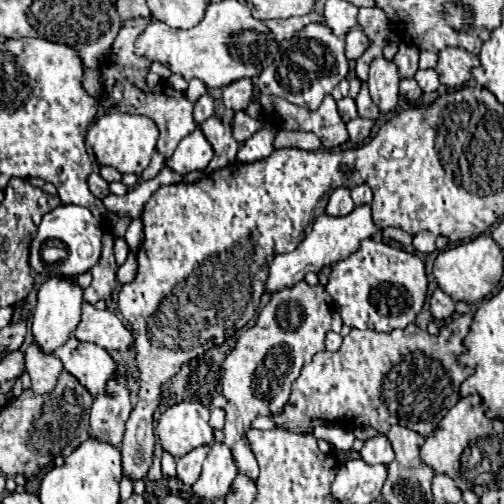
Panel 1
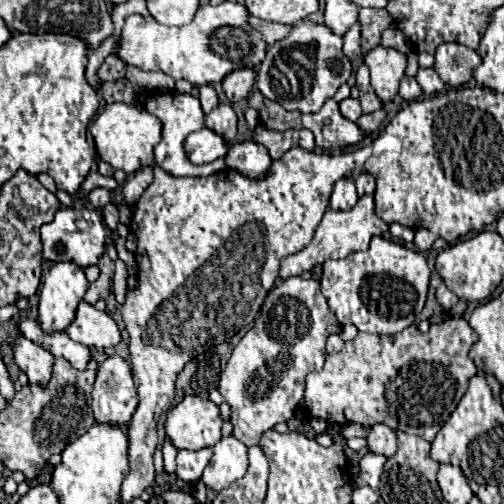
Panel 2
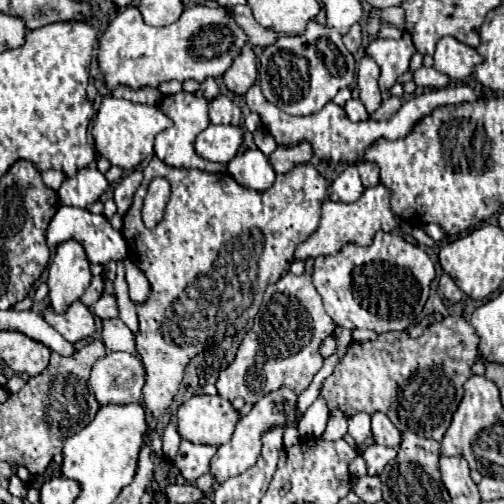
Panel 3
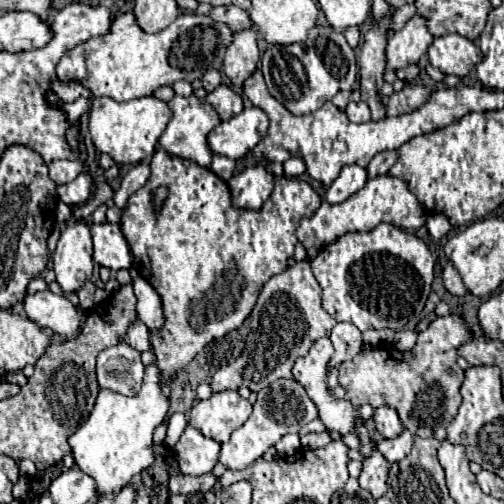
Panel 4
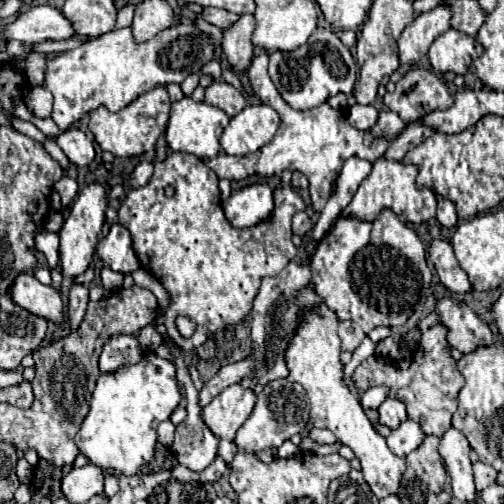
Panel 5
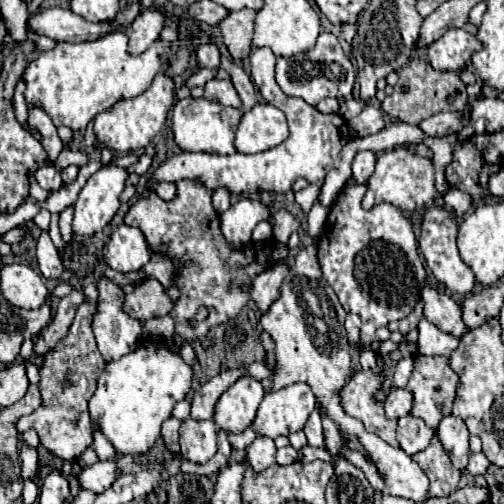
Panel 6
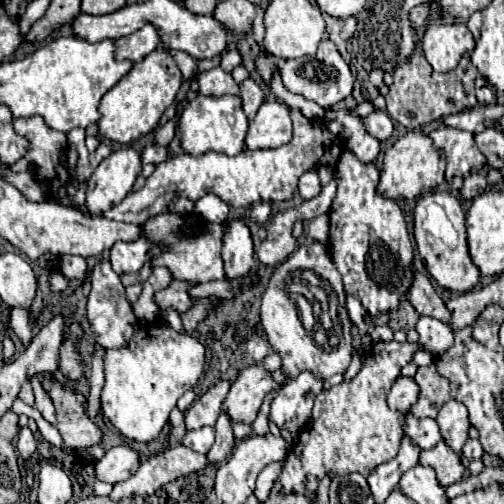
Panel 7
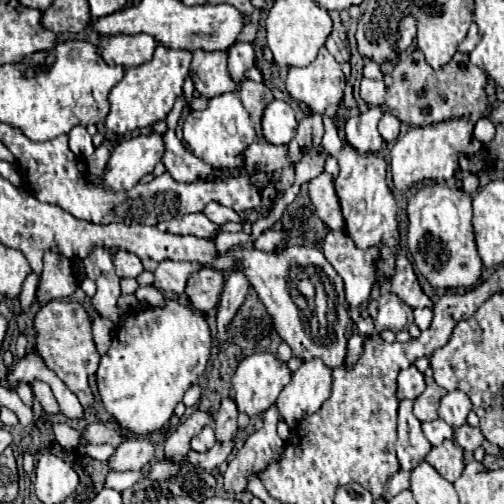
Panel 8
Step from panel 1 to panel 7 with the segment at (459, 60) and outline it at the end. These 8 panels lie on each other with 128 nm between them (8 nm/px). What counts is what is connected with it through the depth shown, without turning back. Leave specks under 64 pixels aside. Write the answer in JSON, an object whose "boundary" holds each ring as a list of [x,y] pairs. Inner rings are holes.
{"boundary":[[[440,18],[432,20],[422,38],[424,56],[436,72],[454,70],[458,60],[474,50],[474,44],[476,42],[466,24],[442,24]]]}

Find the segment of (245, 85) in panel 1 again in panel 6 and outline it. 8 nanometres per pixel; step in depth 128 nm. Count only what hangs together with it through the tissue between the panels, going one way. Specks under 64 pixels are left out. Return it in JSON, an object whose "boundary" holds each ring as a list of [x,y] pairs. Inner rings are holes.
{"boundary":[[[242,8],[240,12],[230,12],[228,18],[218,24],[224,44],[234,60],[244,60],[252,52],[254,18],[256,18],[254,10]]]}

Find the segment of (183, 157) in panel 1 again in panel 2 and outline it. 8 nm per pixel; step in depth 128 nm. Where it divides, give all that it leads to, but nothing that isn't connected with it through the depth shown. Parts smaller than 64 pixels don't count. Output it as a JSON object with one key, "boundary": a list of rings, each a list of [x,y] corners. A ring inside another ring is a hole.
{"boundary":[[[202,128],[198,132],[192,132],[184,142],[186,156],[192,164],[208,164],[218,158],[224,158],[228,152],[228,146],[224,144],[224,138],[216,132]]]}

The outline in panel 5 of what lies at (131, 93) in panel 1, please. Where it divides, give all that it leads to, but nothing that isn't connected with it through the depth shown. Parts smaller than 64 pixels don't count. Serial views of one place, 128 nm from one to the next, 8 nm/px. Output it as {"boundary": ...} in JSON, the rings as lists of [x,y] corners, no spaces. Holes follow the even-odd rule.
{"boundary":[[[182,98],[172,102],[170,120],[166,128],[166,142],[174,152],[190,152],[202,160],[208,160],[220,152],[220,132],[228,124],[226,112],[220,112],[220,108],[212,108],[204,102],[194,102],[192,98]]]}

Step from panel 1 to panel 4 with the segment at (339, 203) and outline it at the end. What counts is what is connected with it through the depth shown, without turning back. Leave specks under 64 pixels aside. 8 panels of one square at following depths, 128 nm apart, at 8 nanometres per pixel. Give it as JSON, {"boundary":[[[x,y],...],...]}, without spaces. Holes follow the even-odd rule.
{"boundary":[[[352,164],[352,166],[344,166],[340,176],[332,182],[332,186],[326,192],[326,202],[330,204],[338,204],[348,200],[350,196],[354,196],[362,186],[366,184],[366,170]]]}

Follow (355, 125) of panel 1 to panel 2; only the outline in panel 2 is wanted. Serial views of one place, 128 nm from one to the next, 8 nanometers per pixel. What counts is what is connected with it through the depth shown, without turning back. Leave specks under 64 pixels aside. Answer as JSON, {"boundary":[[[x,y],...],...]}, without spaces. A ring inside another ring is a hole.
{"boundary":[[[378,110],[378,112],[372,112],[372,114],[364,114],[356,120],[356,126],[362,130],[364,136],[370,136],[374,130],[380,128],[382,120],[386,118],[386,112],[384,110]]]}

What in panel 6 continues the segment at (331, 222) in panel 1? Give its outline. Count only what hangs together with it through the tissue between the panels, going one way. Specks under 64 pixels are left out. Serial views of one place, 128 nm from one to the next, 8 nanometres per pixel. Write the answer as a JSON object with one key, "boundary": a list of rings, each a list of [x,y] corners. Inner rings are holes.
{"boundary":[[[396,146],[394,150],[382,152],[376,160],[376,170],[368,178],[366,194],[362,198],[362,208],[370,210],[374,204],[388,202],[400,210],[414,212],[434,204],[440,198],[440,192],[434,186],[434,164],[428,158],[412,154],[406,146]],[[278,210],[272,218],[274,218],[274,224],[272,224],[274,238],[278,242],[282,242],[282,244],[288,244],[288,236],[292,232],[296,232],[298,226],[300,226],[298,218],[292,212],[288,212],[288,210]]]}

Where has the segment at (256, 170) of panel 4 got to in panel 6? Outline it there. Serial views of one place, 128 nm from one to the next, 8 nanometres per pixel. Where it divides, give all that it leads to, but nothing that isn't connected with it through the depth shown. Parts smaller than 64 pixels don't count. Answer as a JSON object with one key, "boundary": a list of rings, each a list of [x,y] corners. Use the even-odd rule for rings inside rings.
{"boundary":[[[242,198],[242,200],[234,202],[226,212],[220,214],[222,234],[236,248],[250,244],[250,236],[252,236],[252,230],[256,228],[256,224],[262,220],[268,220],[268,218],[270,218],[270,208],[264,202],[252,200],[252,198]]]}

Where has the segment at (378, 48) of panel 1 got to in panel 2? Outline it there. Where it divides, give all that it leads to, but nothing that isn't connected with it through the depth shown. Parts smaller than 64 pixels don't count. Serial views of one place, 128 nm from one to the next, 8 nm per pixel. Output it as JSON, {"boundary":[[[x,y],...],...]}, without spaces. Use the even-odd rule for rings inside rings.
{"boundary":[[[360,8],[360,24],[362,24],[362,50],[368,54],[372,48],[380,44],[382,32],[392,24],[392,18],[386,10],[376,8]]]}

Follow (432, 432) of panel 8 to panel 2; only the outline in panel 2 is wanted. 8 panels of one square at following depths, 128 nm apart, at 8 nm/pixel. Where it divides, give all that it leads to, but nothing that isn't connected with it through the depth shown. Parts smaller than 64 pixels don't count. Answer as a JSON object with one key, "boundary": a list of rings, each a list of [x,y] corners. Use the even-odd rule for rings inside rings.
{"boundary":[[[368,452],[368,454],[358,462],[360,472],[354,476],[352,486],[370,486],[370,488],[378,490],[380,474],[382,474],[382,466],[384,466],[384,462],[386,462],[384,456],[376,456],[376,454]]]}

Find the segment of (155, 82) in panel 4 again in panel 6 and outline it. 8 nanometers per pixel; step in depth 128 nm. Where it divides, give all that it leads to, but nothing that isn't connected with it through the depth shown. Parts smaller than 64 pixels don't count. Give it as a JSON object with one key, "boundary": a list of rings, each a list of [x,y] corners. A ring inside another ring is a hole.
{"boundary":[[[112,32],[98,40],[80,44],[58,42],[54,50],[42,52],[40,58],[24,70],[24,96],[28,106],[40,104],[52,118],[54,126],[84,130],[96,114],[110,110],[120,100],[130,100],[142,94],[152,84],[154,76],[182,76],[186,70],[190,70],[192,50],[194,46],[190,38],[180,38],[180,42],[174,44],[158,38],[146,52],[132,56],[128,54],[128,36],[124,32]]]}

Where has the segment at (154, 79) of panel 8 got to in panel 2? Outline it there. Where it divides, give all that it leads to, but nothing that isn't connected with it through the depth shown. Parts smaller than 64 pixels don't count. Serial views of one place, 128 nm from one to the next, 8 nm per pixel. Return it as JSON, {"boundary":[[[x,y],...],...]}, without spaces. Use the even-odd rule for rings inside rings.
{"boundary":[[[120,102],[104,106],[102,114],[98,114],[90,126],[98,156],[104,162],[108,162],[114,170],[124,170],[128,176],[154,162],[152,150],[160,142],[160,130],[162,130],[162,124],[160,120],[156,120],[156,116],[152,116],[150,112],[144,112],[144,108],[120,104]]]}

